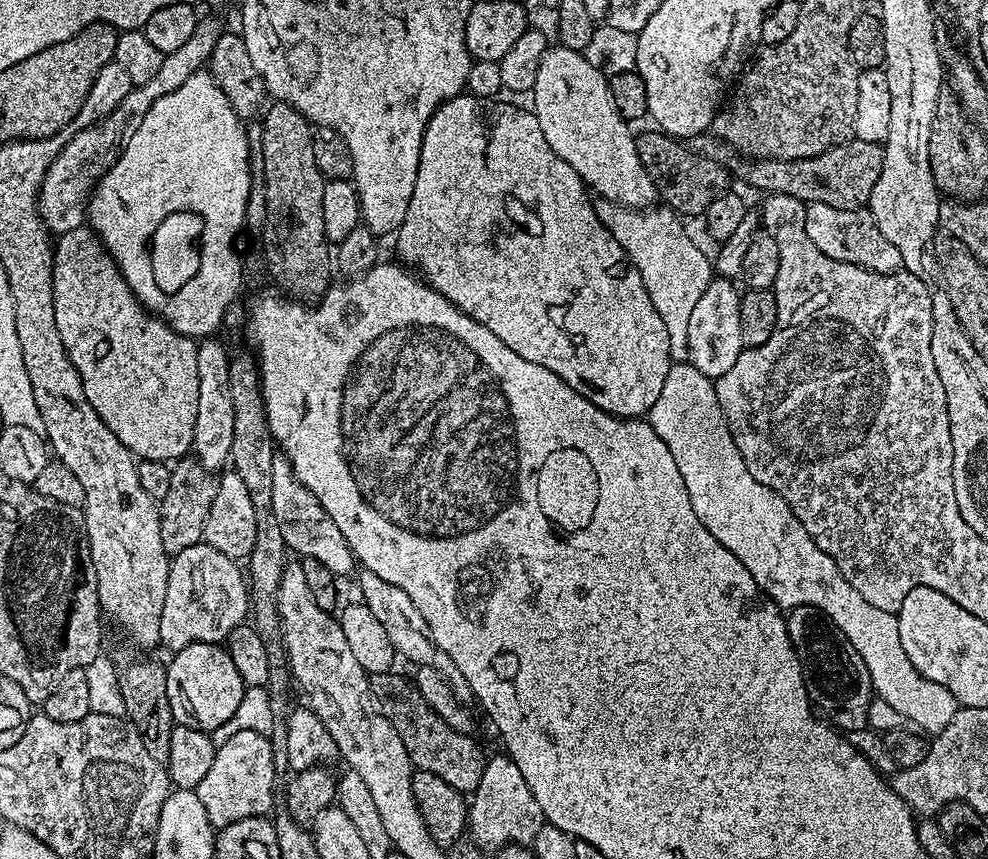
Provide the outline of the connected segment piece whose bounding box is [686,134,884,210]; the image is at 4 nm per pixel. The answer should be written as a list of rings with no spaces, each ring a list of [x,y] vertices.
[[[714,134],[689,136],[686,143],[696,155],[710,158],[714,162],[724,165],[733,177],[741,176],[750,187],[757,188],[758,191],[764,192],[763,194],[786,194],[790,198],[803,200],[805,205],[825,204],[826,206],[838,206],[838,210],[863,209],[867,205],[870,194],[874,190],[874,182],[878,182],[878,174],[882,174],[882,162],[884,161],[884,150],[879,143],[859,138],[849,138],[844,143],[834,146],[814,158],[802,158],[801,160],[749,159],[747,162],[735,148],[724,143]]]

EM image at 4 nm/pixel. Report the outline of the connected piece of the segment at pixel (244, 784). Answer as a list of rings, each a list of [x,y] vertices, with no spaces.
[[[238,730],[238,734],[230,734],[230,738],[217,747],[214,762],[195,791],[206,809],[206,818],[210,818],[213,829],[219,830],[242,818],[268,816],[276,779],[278,773],[272,757],[271,739],[263,732]]]

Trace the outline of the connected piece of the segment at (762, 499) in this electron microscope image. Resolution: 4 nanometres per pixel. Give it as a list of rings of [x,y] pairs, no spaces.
[[[687,362],[673,363],[670,374],[666,374],[666,382],[662,386],[662,394],[658,394],[658,402],[648,412],[649,424],[666,442],[674,462],[678,466],[678,474],[682,474],[686,494],[690,494],[690,506],[694,506],[694,514],[750,570],[750,578],[760,587],[761,593],[772,597],[775,604],[791,610],[808,604],[811,608],[828,617],[835,628],[847,638],[850,646],[858,650],[866,670],[870,674],[873,693],[886,702],[886,706],[894,706],[898,714],[902,714],[909,725],[915,726],[921,733],[935,734],[943,730],[954,718],[958,707],[954,694],[946,690],[946,686],[938,686],[938,682],[930,682],[930,678],[922,678],[914,666],[910,666],[910,658],[906,658],[906,650],[902,650],[902,638],[898,638],[898,622],[895,615],[886,610],[878,610],[878,606],[870,606],[846,578],[838,570],[834,558],[823,552],[819,546],[806,534],[802,522],[790,510],[790,506],[782,497],[770,490],[770,486],[762,486],[762,482],[749,474],[746,462],[728,432],[728,419],[724,417],[722,406],[718,402],[716,385],[713,377],[706,376]]]

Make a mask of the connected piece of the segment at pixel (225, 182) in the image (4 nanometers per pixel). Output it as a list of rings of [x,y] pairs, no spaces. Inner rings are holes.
[[[201,70],[196,72],[178,90],[166,94],[166,98],[158,98],[154,106],[145,116],[139,117],[136,133],[128,142],[128,146],[119,151],[120,158],[111,165],[111,168],[102,178],[93,191],[86,205],[86,224],[100,238],[101,244],[107,248],[112,259],[120,268],[120,273],[124,275],[124,280],[132,287],[132,292],[137,300],[144,305],[149,313],[155,314],[164,323],[171,326],[174,331],[182,336],[193,338],[208,338],[220,328],[220,323],[224,320],[224,315],[228,312],[228,307],[236,300],[236,295],[240,292],[240,283],[244,280],[244,268],[240,265],[240,256],[236,253],[236,235],[240,231],[245,231],[246,225],[246,202],[249,198],[250,186],[252,185],[252,171],[250,170],[250,150],[248,149],[248,129],[245,121],[232,109],[226,94],[214,82],[211,71]],[[179,212],[193,212],[200,219],[200,241],[196,245],[188,244],[187,232],[191,230],[192,224],[188,220],[176,220],[173,224],[168,224],[171,216],[176,216]],[[196,276],[196,288],[184,288]]]

